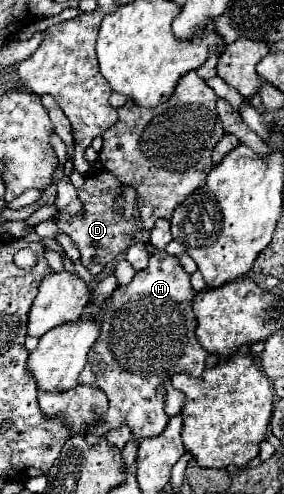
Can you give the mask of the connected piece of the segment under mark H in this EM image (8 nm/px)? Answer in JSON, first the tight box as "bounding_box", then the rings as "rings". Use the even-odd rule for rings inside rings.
{"bounding_box":[79,250,207,440],"rings":[[[165,250],[153,252],[149,258],[149,266],[145,270],[137,272],[135,278],[127,286],[117,286],[111,300],[107,300],[107,304],[103,306],[103,310],[99,314],[101,334],[87,356],[87,364],[85,364],[83,372],[79,374],[79,382],[95,384],[109,398],[109,408],[107,408],[103,420],[89,430],[91,434],[103,436],[107,430],[117,428],[121,424],[127,424],[139,440],[157,436],[159,432],[163,432],[163,428],[167,426],[167,420],[169,420],[169,416],[163,410],[165,382],[179,372],[199,376],[205,370],[207,350],[199,344],[199,340],[195,336],[197,318],[191,308],[193,296],[195,296],[195,290],[189,282],[189,274],[183,270],[179,258],[167,254]]]}

